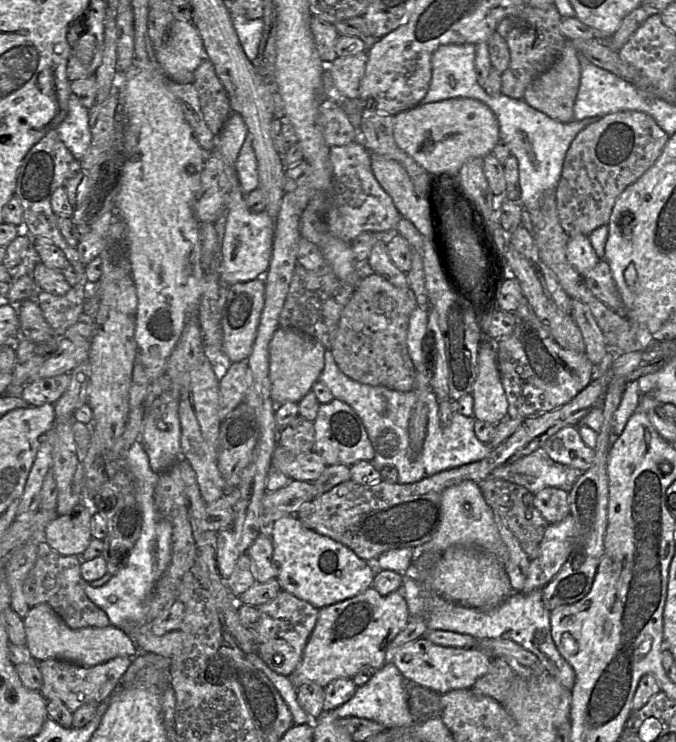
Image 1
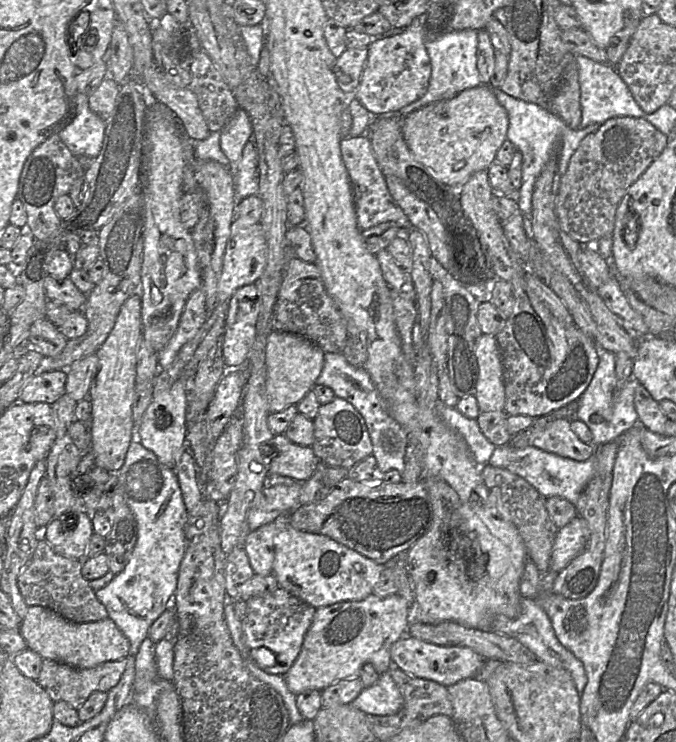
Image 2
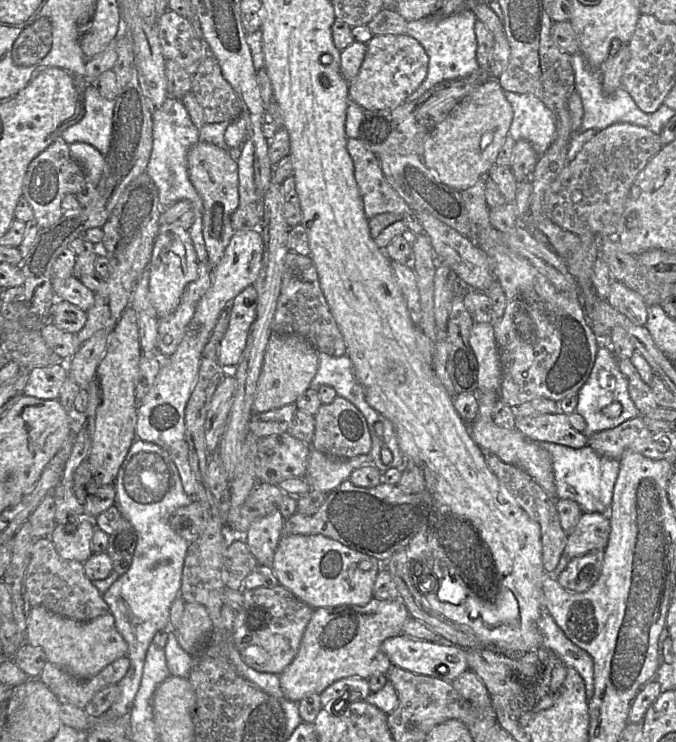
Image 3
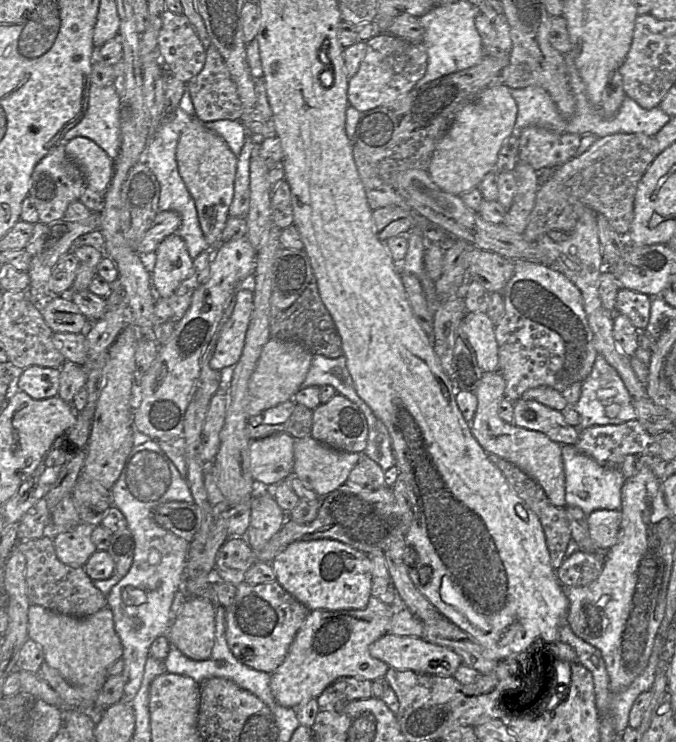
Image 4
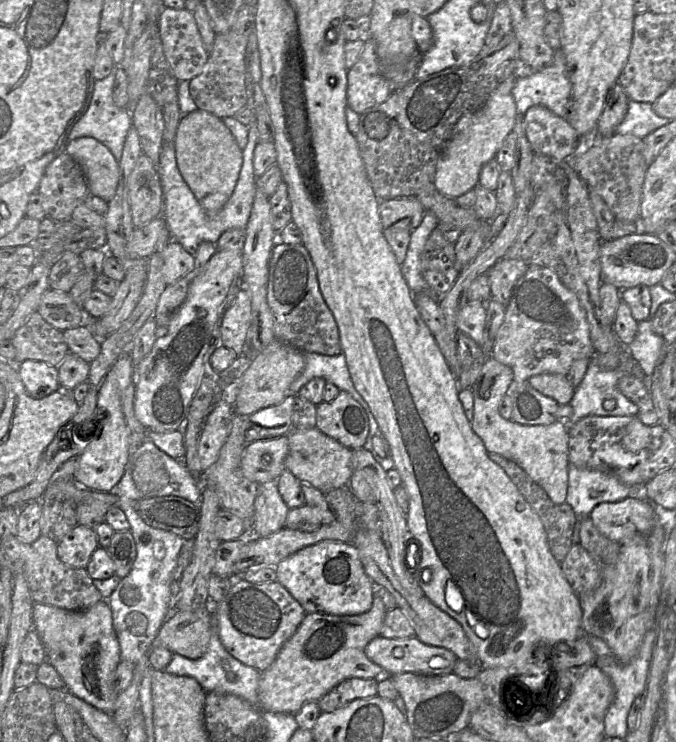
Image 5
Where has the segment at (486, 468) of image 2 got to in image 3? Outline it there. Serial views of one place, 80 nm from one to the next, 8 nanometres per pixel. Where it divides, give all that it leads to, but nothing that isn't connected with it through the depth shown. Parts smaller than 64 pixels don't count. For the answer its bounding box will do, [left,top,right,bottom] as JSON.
[484,453,568,572]

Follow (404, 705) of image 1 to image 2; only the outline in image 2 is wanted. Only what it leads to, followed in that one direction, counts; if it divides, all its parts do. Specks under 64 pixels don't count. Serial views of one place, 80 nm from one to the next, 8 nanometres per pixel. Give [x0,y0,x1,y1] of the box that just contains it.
[350,672,404,716]

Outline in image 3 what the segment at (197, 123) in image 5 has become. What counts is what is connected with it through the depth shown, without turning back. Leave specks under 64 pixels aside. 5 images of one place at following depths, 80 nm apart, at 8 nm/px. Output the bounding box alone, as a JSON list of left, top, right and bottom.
[187,141,239,266]

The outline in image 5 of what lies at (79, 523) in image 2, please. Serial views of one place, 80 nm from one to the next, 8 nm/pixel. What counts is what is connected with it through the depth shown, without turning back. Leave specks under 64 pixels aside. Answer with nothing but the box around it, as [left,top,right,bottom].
[57,524,99,568]

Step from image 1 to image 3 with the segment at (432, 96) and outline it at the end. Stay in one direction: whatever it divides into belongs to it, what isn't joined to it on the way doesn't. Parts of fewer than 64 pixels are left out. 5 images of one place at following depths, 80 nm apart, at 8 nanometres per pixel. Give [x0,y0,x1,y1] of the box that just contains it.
[405,8,478,101]

